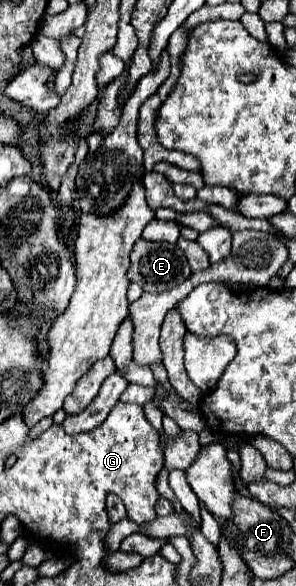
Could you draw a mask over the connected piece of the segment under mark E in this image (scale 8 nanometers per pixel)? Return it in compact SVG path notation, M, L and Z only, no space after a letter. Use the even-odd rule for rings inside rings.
M140 239L130 253L130 281L146 281L146 291L150 293L162 293L166 289L172 289L190 275L192 271L178 245Z

